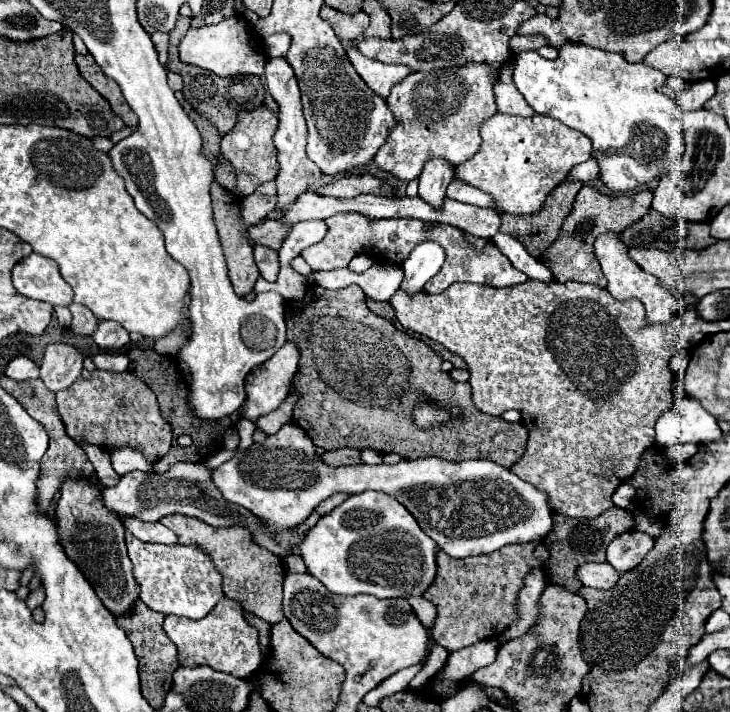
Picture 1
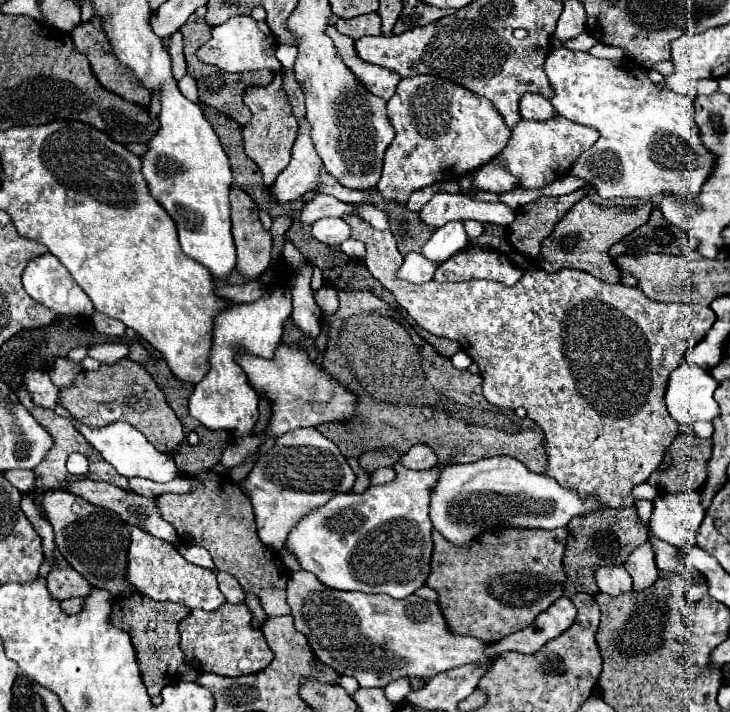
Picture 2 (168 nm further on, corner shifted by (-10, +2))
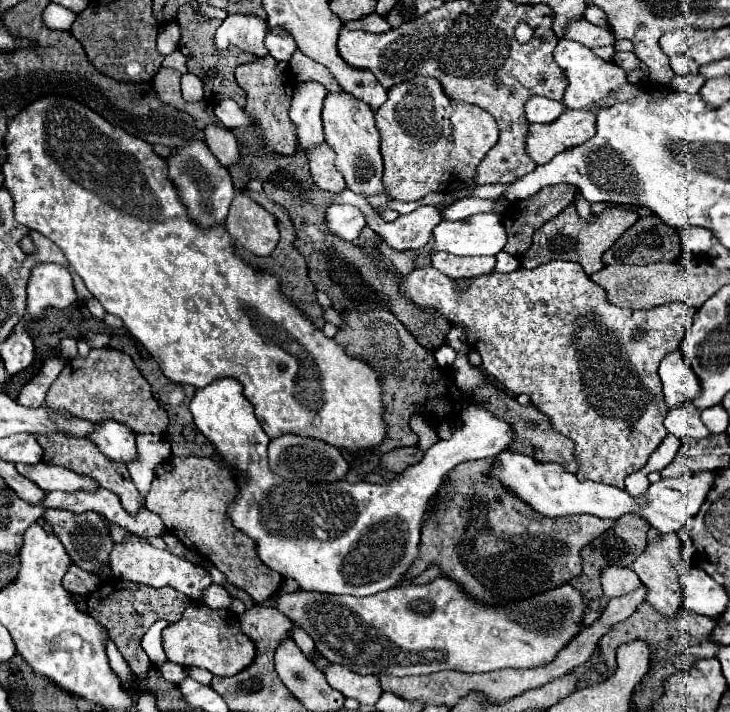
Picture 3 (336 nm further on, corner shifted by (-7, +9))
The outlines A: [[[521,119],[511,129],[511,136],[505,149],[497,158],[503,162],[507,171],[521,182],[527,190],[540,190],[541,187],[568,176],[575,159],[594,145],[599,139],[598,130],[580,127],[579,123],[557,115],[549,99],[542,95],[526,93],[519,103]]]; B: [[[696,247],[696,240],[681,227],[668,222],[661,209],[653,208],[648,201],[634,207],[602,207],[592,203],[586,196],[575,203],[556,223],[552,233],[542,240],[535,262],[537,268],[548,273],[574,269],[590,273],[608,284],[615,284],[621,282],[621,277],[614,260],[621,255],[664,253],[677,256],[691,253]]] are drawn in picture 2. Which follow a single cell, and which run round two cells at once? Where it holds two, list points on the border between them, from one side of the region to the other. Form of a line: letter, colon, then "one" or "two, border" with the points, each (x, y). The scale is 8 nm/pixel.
A: two, border (556, 116), (545, 120), (523, 118)
B: two, border (653, 208), (644, 224), (626, 234), (608, 250), (609, 256), (613, 260)

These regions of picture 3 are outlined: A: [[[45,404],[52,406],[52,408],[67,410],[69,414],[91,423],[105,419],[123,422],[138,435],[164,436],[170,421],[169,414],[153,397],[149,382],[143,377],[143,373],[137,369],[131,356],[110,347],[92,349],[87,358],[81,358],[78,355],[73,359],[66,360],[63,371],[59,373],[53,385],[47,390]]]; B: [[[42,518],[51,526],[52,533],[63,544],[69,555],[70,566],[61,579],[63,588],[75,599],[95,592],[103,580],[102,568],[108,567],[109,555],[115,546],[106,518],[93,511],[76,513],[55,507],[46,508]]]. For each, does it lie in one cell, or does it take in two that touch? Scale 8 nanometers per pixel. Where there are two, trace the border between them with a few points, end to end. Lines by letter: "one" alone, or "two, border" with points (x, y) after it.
A: one
B: two, border (70, 563), (74, 563), (84, 571), (100, 575)

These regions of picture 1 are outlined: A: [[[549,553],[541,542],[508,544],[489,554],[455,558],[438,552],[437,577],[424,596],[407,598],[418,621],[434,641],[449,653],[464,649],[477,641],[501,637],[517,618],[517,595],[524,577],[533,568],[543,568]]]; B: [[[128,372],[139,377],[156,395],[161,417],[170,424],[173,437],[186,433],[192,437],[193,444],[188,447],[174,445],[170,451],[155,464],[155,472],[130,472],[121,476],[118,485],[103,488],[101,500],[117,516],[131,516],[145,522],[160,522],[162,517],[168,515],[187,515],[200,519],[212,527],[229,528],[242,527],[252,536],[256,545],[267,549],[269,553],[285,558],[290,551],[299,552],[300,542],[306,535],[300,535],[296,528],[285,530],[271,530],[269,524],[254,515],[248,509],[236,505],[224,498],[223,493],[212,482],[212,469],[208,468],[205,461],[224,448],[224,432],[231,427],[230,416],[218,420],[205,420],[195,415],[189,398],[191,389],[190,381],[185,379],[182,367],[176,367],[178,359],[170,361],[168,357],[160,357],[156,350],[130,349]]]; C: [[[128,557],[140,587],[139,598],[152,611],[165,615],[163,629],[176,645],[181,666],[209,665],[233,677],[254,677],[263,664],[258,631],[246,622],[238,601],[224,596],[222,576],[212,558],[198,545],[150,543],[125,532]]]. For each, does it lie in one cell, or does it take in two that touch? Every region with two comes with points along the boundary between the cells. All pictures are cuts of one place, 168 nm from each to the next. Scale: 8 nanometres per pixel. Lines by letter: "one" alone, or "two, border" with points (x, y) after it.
A: two, border (423, 598), (427, 598), (436, 610), (436, 616), (430, 632)
B: two, border (204, 462), (177, 460), (164, 472), (155, 472)
C: two, border (224, 597), (200, 618), (192, 619), (170, 613), (165, 616)

